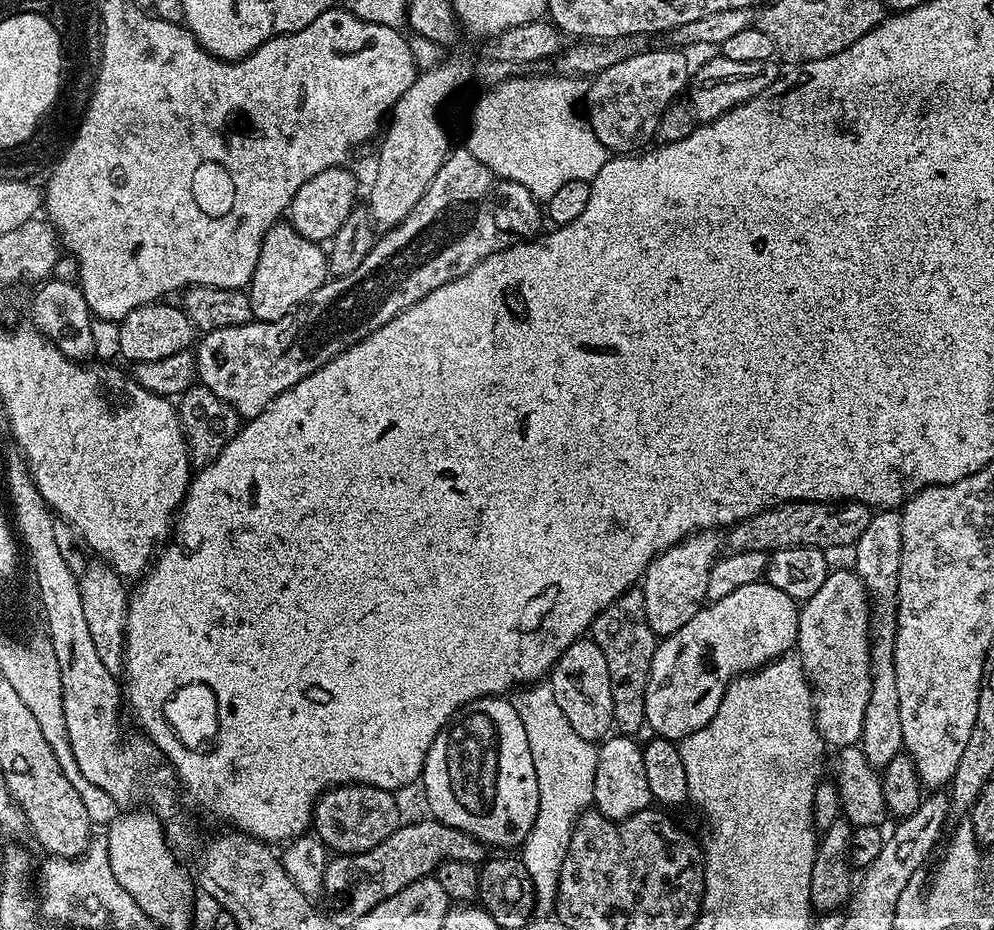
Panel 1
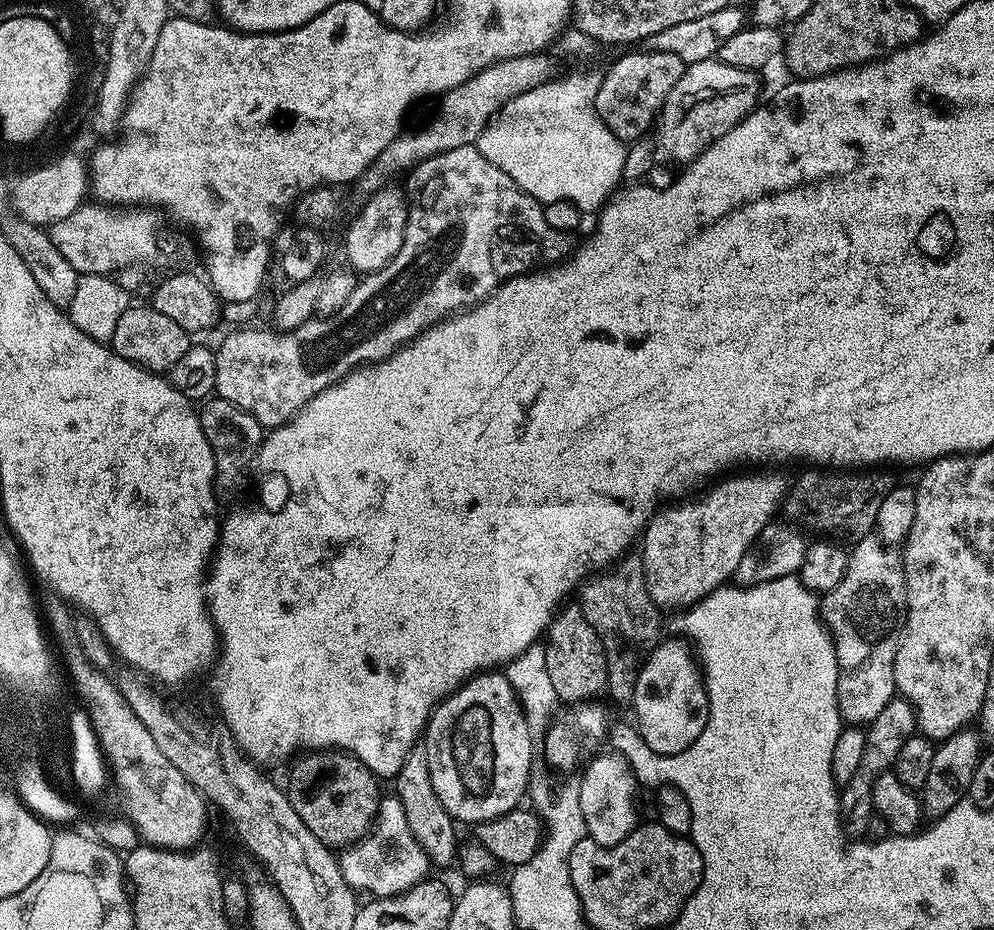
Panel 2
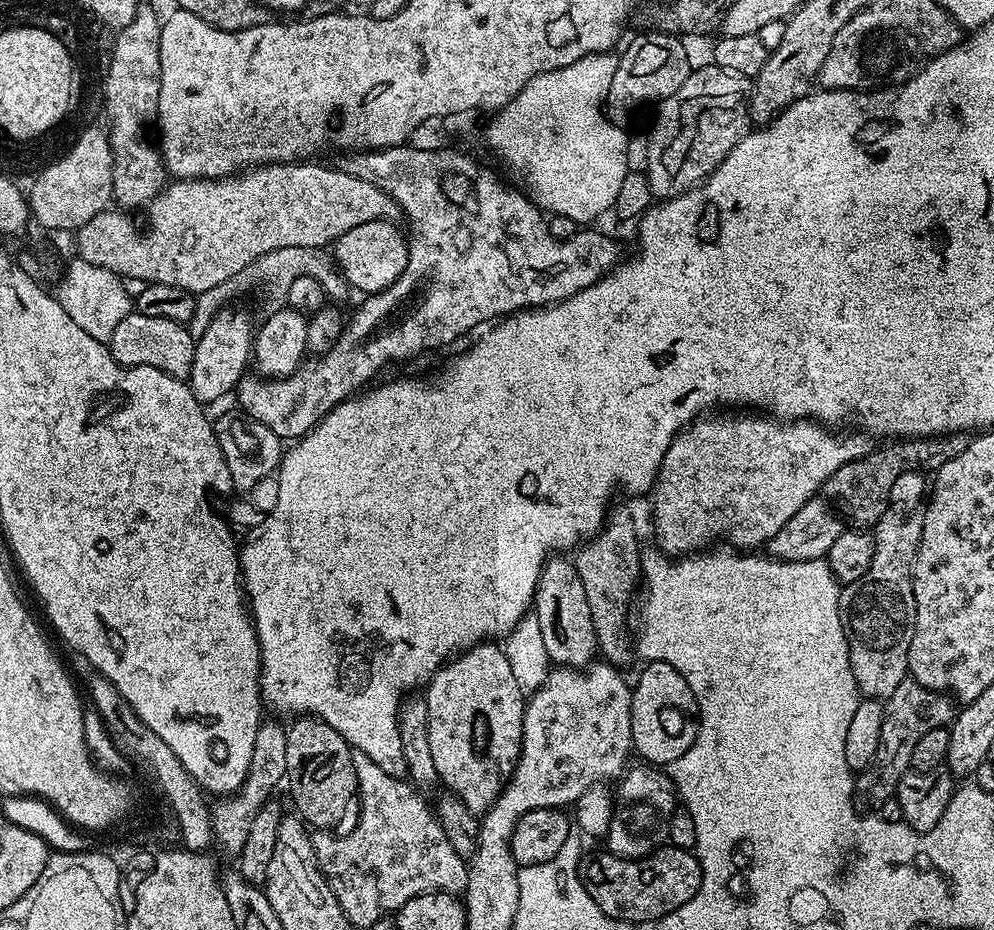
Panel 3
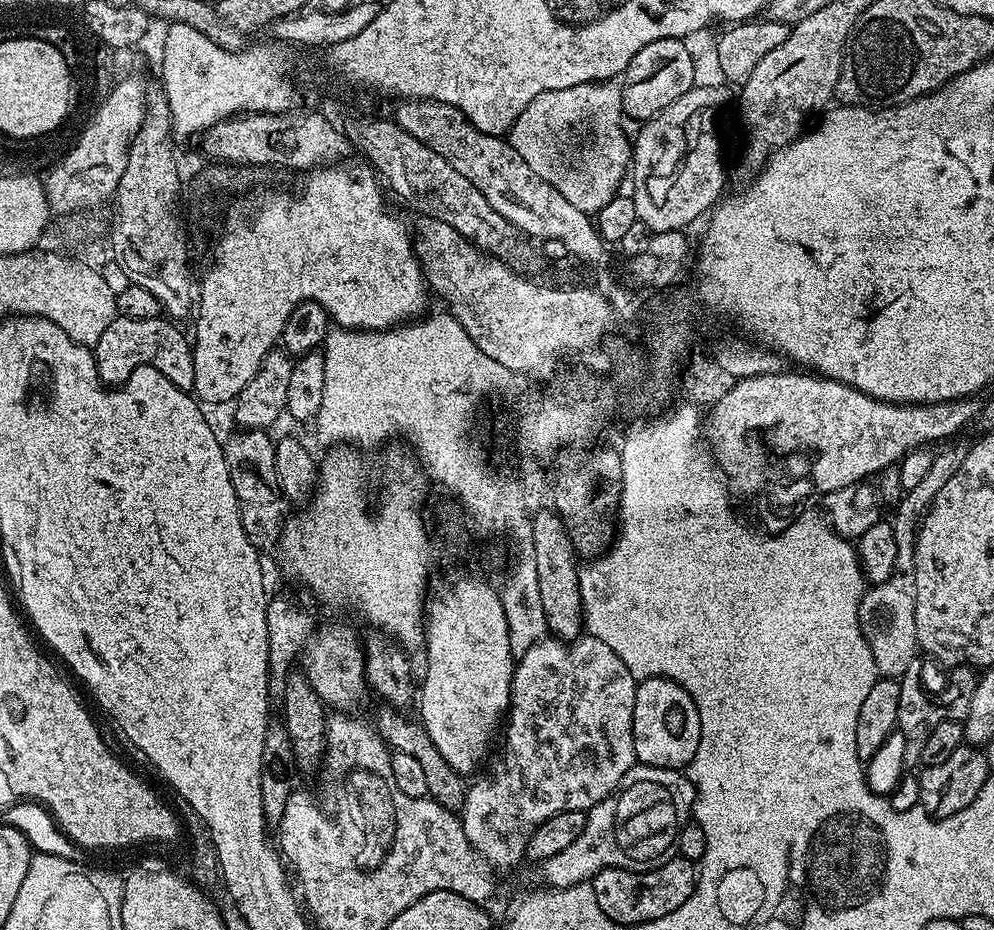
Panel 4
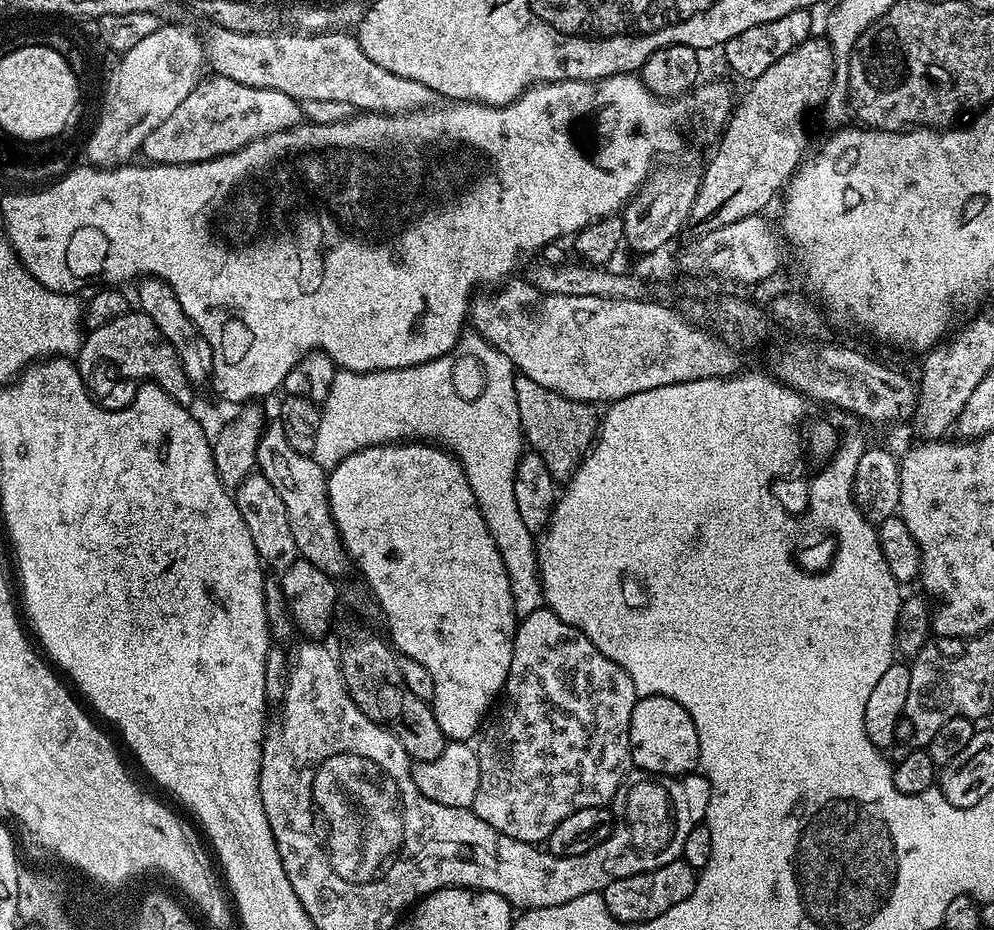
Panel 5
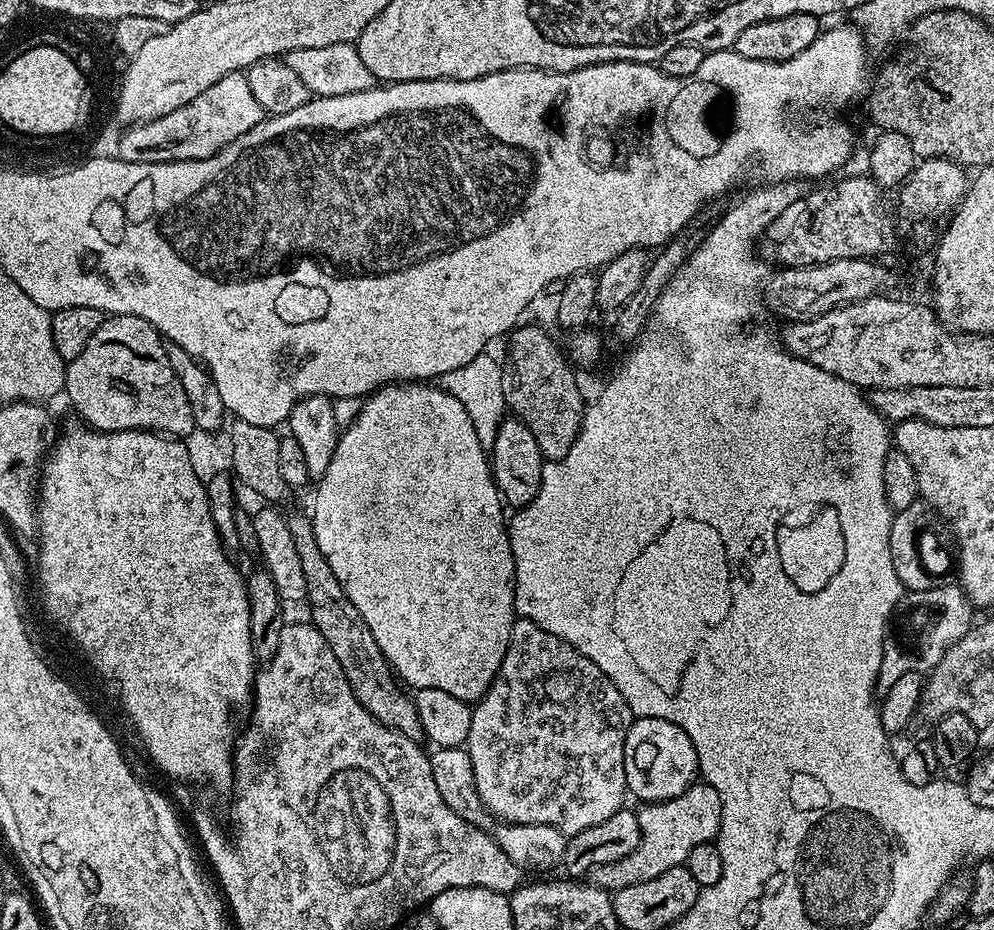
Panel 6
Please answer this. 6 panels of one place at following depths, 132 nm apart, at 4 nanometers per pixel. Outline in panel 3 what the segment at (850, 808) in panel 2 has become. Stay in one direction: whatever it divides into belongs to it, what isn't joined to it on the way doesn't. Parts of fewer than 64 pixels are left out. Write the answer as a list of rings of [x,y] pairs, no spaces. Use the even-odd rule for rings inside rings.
[[[905,678],[894,690],[894,694],[889,696],[884,704],[884,717],[882,718],[882,738],[878,738],[878,754],[874,761],[874,769],[880,775],[880,780],[888,784],[872,784],[868,780],[857,779],[854,784],[855,791],[864,796],[873,792],[874,795],[884,798],[889,795],[889,786],[895,785],[907,774],[912,767],[914,758],[914,746],[918,746],[920,741],[929,730],[935,728],[948,728],[952,721],[956,719],[958,711],[951,695],[935,692],[926,686],[922,686],[917,680]]]

